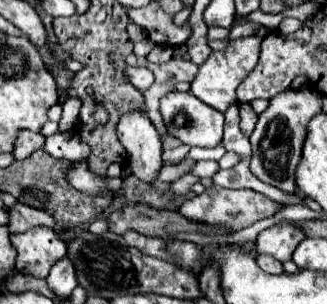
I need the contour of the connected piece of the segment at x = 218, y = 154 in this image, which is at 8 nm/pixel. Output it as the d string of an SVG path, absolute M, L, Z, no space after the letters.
M222 146L216 148L192 148L184 160L220 160L226 154L226 150L222 150Z

